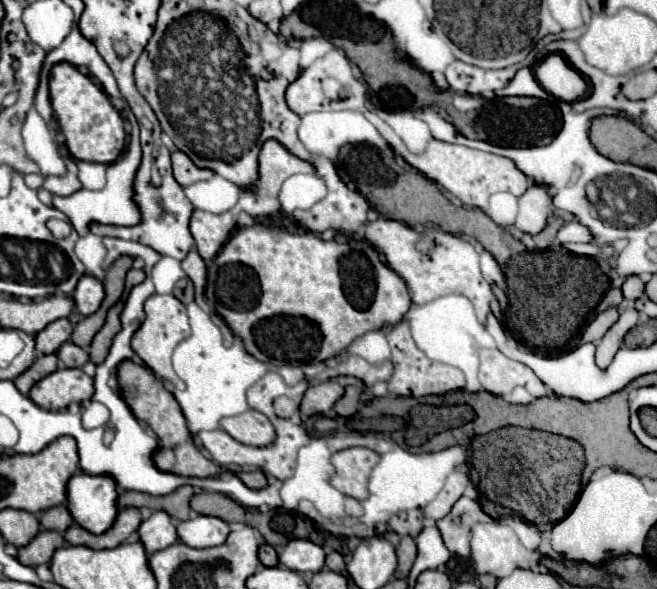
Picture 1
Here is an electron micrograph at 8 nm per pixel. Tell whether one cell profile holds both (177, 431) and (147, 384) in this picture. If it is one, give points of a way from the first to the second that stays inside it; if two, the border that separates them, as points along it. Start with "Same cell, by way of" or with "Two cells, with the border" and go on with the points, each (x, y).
Same cell, by way of (160, 409)

